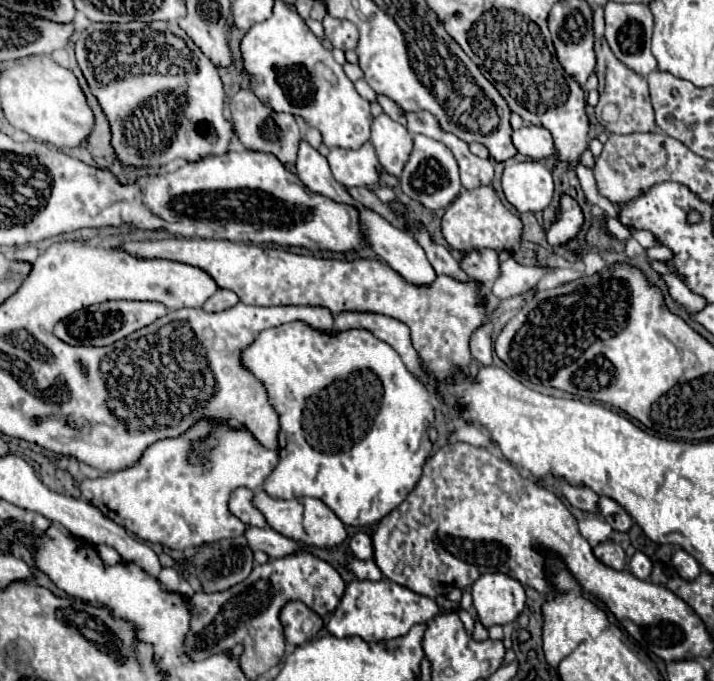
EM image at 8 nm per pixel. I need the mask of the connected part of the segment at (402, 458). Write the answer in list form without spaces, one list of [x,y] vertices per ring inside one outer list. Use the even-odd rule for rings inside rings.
[[[290,322],[290,324],[282,324],[276,328],[268,328],[264,330],[256,342],[252,346],[248,346],[242,352],[242,362],[248,370],[252,370],[252,374],[262,380],[268,388],[268,396],[270,396],[270,404],[278,410],[280,414],[280,462],[274,468],[274,472],[270,472],[270,476],[264,480],[262,490],[272,496],[272,498],[302,498],[302,496],[312,496],[322,500],[326,506],[330,506],[334,510],[334,514],[346,524],[346,526],[372,526],[376,522],[380,522],[388,512],[392,512],[398,504],[402,504],[402,500],[408,496],[408,492],[416,486],[416,482],[422,476],[422,466],[426,462],[426,458],[432,452],[432,442],[428,438],[428,428],[434,422],[434,408],[432,408],[432,394],[426,390],[426,386],[422,382],[418,382],[408,368],[404,366],[404,362],[400,360],[398,352],[388,346],[386,342],[378,340],[374,334],[370,334],[368,330],[346,330],[346,332],[338,332],[338,334],[324,334],[318,332],[302,322]]]

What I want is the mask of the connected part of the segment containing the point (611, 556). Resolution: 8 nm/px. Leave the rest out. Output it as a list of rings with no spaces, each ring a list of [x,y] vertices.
[[[612,540],[598,544],[594,548],[594,556],[600,562],[604,562],[606,566],[614,568],[614,570],[624,570],[624,566],[626,566],[626,554],[624,554],[624,550],[618,544],[614,544]]]

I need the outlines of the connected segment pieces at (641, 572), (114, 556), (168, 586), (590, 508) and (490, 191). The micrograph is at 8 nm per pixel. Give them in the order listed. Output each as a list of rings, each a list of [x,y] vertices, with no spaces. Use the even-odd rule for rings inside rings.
[[[636,552],[630,560],[630,572],[640,580],[650,580],[652,568],[654,568],[654,562],[644,552]]]
[[[100,544],[96,550],[100,552],[100,556],[102,556],[104,564],[118,564],[118,562],[120,562],[120,554],[118,554],[118,552],[116,552],[112,546]]]
[[[162,568],[160,576],[158,576],[158,582],[162,584],[164,590],[168,590],[168,592],[178,592],[178,594],[182,594],[184,598],[192,598],[192,594],[194,594],[192,586],[190,586],[174,568]]]
[[[560,482],[562,484],[562,494],[564,498],[578,510],[584,510],[584,512],[598,512],[598,496],[590,490],[590,488],[584,488],[584,486],[568,486],[566,482]]]
[[[478,186],[472,190],[462,190],[458,198],[448,206],[446,214],[442,216],[442,234],[448,240],[448,244],[458,252],[468,252],[468,250],[478,250],[478,248],[518,250],[520,230],[522,230],[520,218],[512,216],[504,208],[504,204],[500,202],[492,186]]]

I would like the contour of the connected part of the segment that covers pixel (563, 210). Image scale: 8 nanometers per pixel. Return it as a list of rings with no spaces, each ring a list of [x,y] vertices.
[[[562,196],[558,218],[552,224],[552,228],[548,230],[548,244],[550,246],[564,244],[564,242],[576,238],[582,222],[584,222],[584,216],[582,216],[582,210],[578,208],[578,202],[570,196]]]

